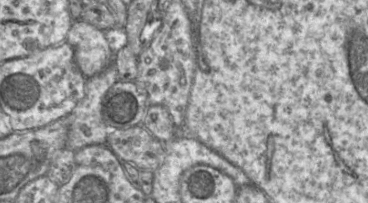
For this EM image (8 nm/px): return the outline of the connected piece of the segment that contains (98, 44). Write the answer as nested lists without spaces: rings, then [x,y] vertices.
[[[74,20],[67,36],[76,63],[85,77],[91,77],[104,70],[112,61],[114,53],[103,30],[83,20]]]

